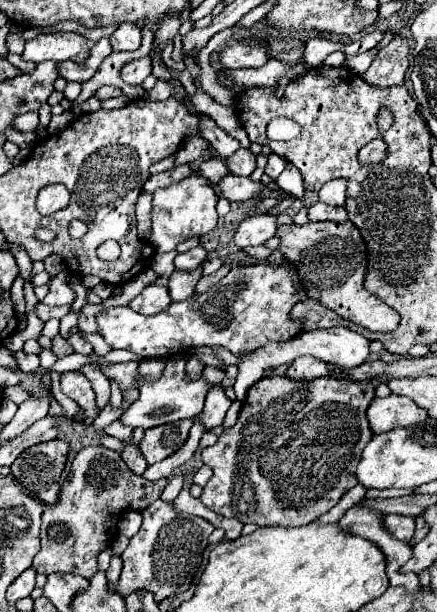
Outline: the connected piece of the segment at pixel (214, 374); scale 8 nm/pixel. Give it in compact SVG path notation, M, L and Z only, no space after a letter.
M206 365L203 369L202 376L210 384L220 384L224 379L225 372L215 367Z

